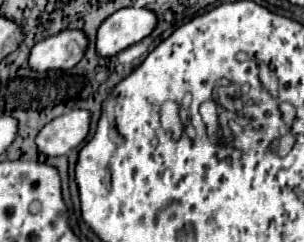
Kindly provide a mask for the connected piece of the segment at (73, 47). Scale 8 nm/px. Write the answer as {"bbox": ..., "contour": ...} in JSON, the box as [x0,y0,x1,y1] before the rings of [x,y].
{"bbox":[29,30,89,72],"contour":[[[63,30],[37,42],[29,56],[29,66],[37,72],[45,70],[69,70],[87,52],[89,38],[83,30]]]}

